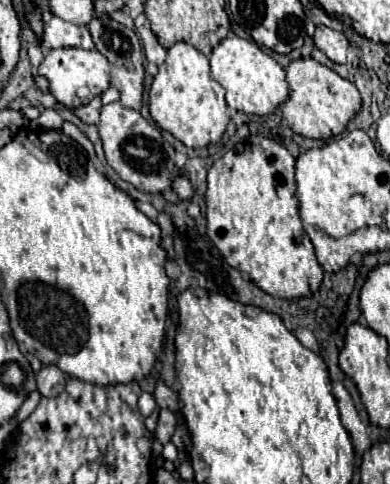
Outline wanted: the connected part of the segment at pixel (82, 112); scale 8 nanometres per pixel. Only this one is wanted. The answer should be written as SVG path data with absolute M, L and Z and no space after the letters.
M95 96L89 104L79 106L79 108L75 108L73 112L75 112L75 116L77 116L81 122L85 122L85 124L99 124L101 106L103 106L103 104L101 104L101 98Z

